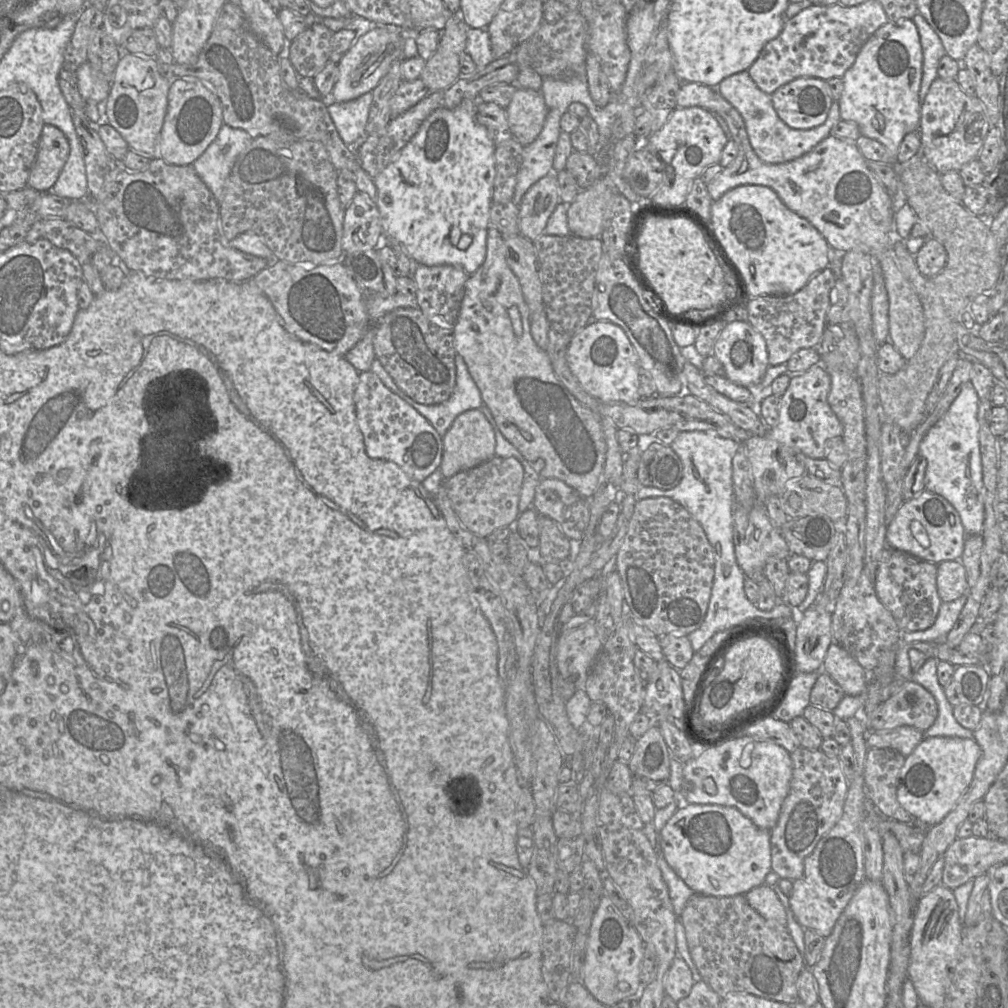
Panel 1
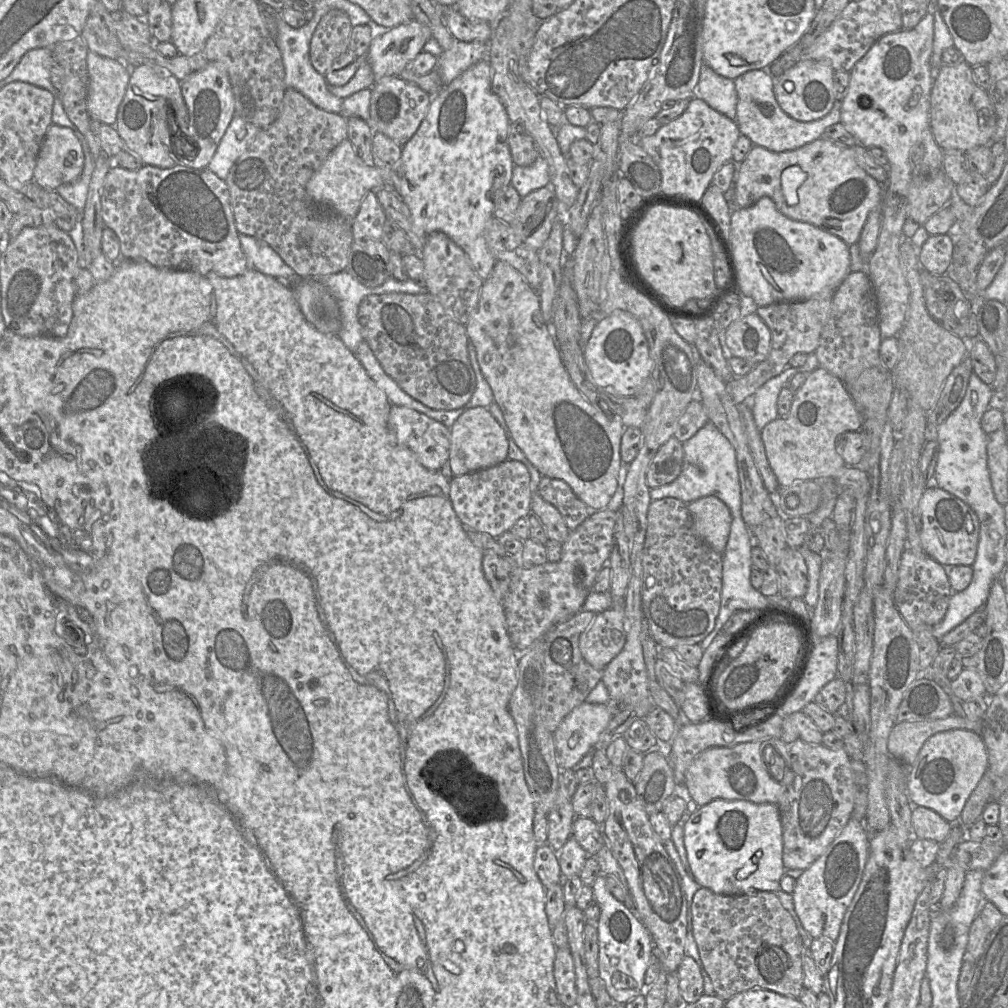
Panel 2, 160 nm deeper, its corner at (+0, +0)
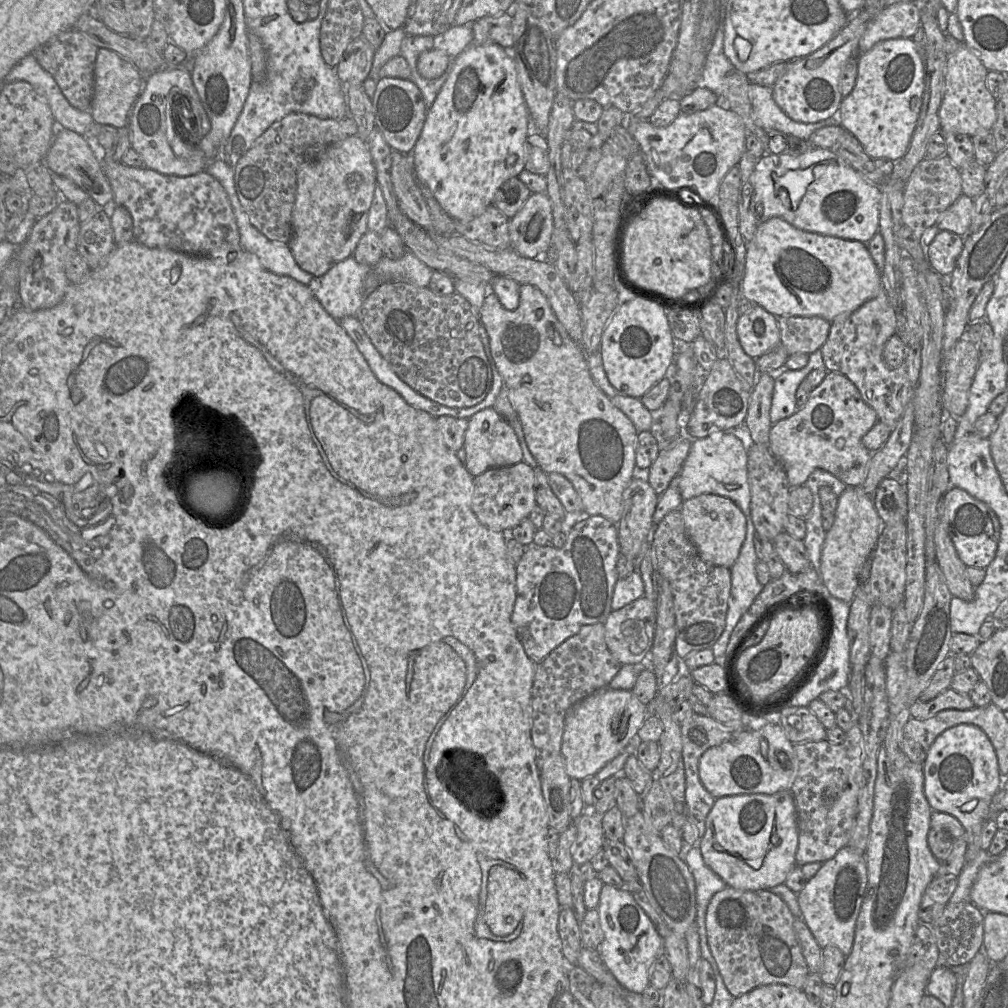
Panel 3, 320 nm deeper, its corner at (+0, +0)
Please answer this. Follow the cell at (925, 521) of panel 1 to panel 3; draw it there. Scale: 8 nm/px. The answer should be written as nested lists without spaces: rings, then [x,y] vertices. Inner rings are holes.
[[[951,487],[942,499],[942,516],[963,563],[968,567],[985,569],[996,555],[1000,538],[1000,522],[993,510],[965,490]]]

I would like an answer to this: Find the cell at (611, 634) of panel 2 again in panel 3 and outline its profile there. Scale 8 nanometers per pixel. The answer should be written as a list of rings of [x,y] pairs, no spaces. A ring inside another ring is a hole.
[[[645,596],[612,611],[604,623],[605,642],[609,651],[622,665],[645,663],[652,647],[655,624],[656,602]]]

